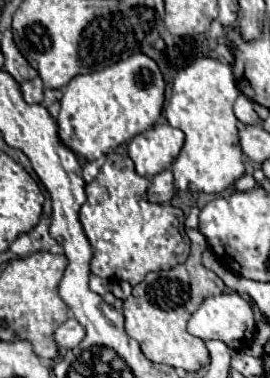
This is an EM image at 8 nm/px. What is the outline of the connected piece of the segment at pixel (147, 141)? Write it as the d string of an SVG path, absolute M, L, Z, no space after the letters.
M155 124L147 132L137 134L131 142L127 142L127 154L135 162L139 176L155 176L155 174L163 172L165 168L169 168L173 158L179 154L181 146L183 146L183 132L181 130L177 130L169 124Z

